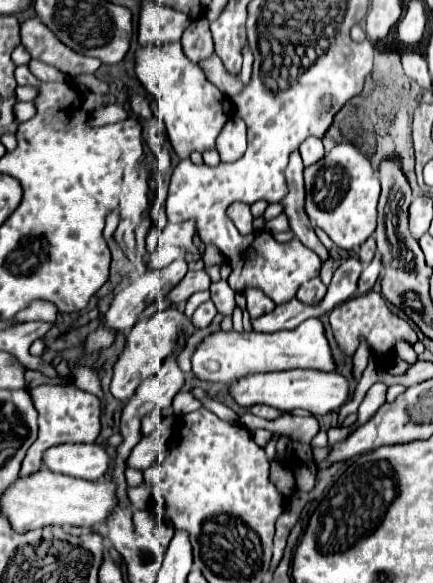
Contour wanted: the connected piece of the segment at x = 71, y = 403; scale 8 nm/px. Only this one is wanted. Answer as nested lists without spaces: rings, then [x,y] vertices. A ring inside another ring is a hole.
[[[41,385],[31,391],[35,409],[39,411],[39,437],[29,447],[23,465],[21,475],[31,475],[37,469],[43,467],[43,451],[61,445],[61,443],[93,443],[99,435],[99,399],[91,393],[85,393],[77,389],[75,385],[61,387],[61,385]]]

